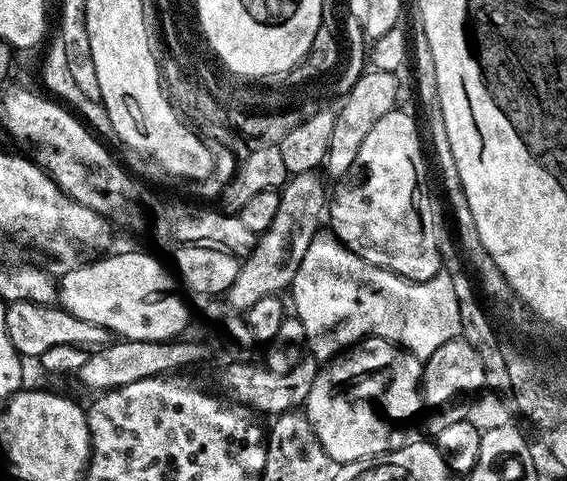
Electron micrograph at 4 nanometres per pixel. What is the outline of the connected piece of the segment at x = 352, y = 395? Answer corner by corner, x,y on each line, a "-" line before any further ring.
360,339
350,349
332,358
313,381
313,389
309,389
309,397
305,404
307,420
311,422
315,435
321,441
328,460
332,464
342,465
393,451
400,446
405,439
403,423
409,422
418,411
421,411
422,381
421,360
388,339

